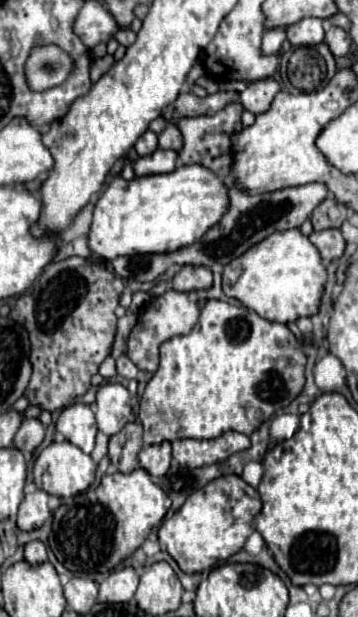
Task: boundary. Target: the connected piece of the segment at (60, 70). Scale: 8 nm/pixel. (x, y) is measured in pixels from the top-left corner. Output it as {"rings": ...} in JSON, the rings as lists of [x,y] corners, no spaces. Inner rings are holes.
{"rings":[[[56,44],[34,46],[26,62],[26,82],[30,90],[44,92],[62,84],[74,70],[74,58]]]}

